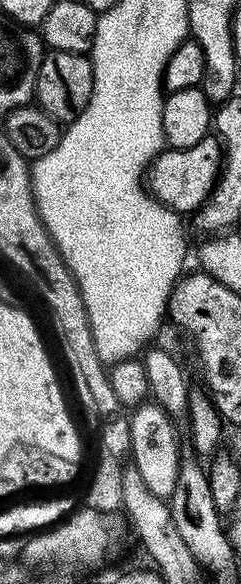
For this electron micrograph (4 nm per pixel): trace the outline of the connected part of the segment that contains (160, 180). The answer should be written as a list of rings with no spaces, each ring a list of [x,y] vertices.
[[[213,135],[201,139],[196,146],[165,149],[155,157],[146,172],[146,184],[159,203],[179,214],[193,213],[209,199],[217,184],[224,164],[224,149],[221,141]]]

